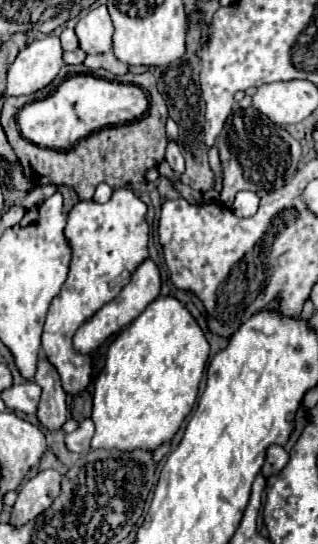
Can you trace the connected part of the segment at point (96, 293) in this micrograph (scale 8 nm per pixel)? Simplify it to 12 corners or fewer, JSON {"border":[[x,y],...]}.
{"border":[[129,188],[79,202],[67,282],[41,348],[69,394],[91,380],[79,324],[145,262],[147,206]]}

